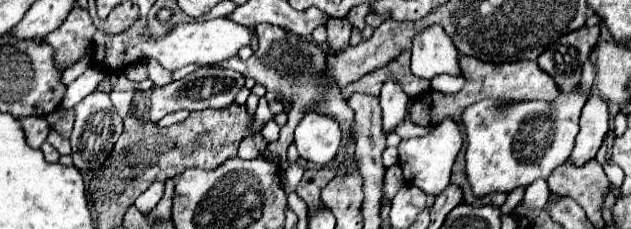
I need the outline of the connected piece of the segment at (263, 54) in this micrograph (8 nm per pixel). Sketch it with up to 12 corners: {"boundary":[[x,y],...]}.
{"boundary":[[256,25],[248,61],[220,67],[252,77],[290,103],[264,157],[286,161],[308,111],[350,131],[354,113],[326,73],[320,45]]}

